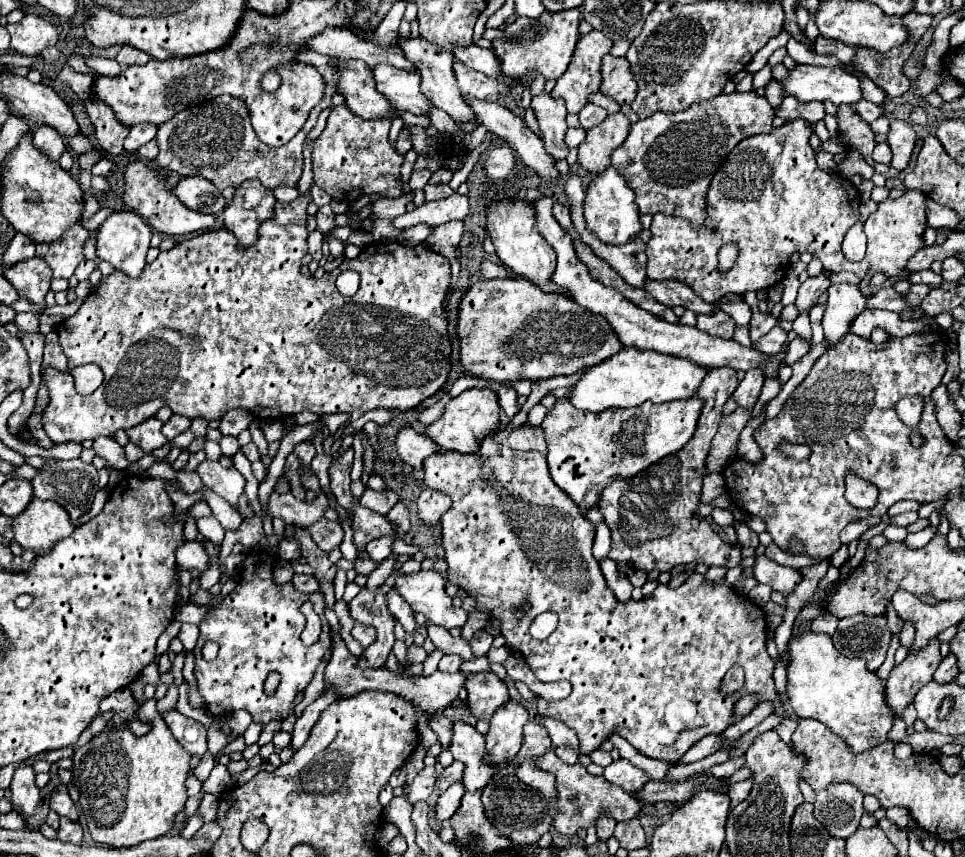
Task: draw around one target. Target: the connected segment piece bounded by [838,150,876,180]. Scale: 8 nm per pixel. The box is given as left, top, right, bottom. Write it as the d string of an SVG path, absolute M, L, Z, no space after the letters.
M850 150L844 158L844 162L838 166L838 172L844 176L844 178L850 178L852 174L860 174L862 178L870 180L874 176L874 168L866 164L866 160L856 152L856 150Z

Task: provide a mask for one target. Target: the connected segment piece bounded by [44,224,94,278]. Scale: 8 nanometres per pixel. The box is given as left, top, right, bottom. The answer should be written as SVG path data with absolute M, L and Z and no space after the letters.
M74 224L60 242L50 244L50 250L46 254L46 262L54 272L54 278L70 278L84 258L84 242L94 236L94 232L82 228L80 224Z

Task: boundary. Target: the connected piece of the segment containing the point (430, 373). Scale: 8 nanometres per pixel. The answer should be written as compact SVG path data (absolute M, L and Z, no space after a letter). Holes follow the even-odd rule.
M306 193L300 194L294 202L276 204L276 216L262 224L262 228L258 232L260 234L258 244L254 244L250 248L238 248L236 236L226 228L210 230L210 232L204 232L192 240L184 240L184 242L176 244L168 252L160 252L160 256L144 268L144 272L140 274L138 280L132 280L118 270L112 272L110 276L104 276L102 282L84 298L80 310L74 316L66 318L58 326L58 344L68 358L68 370L60 372L52 366L44 368L44 384L50 392L50 400L44 406L40 416L42 416L42 426L44 426L44 432L48 434L48 438L54 444L64 444L64 442L82 444L88 438L94 440L98 436L114 436L118 430L128 430L128 428L148 420L162 406L170 406L174 410L174 414L188 416L190 420L194 420L194 418L204 418L206 422L220 420L228 410L234 410L234 408L242 408L242 410L258 416L260 420L264 420L264 418L280 418L280 416L298 414L302 410L310 410L314 414L334 414L334 412L352 414L356 410L370 412L370 410L378 410L378 408L408 410L408 408L418 406L424 398L438 392L444 386L448 372L450 372L450 366L448 366L450 364L450 342L448 342L448 332L446 332L446 318L442 316L444 314L444 296L450 286L450 260L432 252L426 244L418 244L418 246L410 246L410 248L400 242L370 244L360 252L358 258L354 258L354 260L344 258L342 264L334 272L324 274L322 278L314 278L313 275L305 276L300 272L300 269L301 259L308 252L307 206L311 201L312 197ZM344 270L354 270L360 274L360 288L352 298L342 296L336 288L336 278ZM88 362L94 362L102 368L104 382L94 394L82 396L76 392L74 378L70 372L76 366L88 364Z

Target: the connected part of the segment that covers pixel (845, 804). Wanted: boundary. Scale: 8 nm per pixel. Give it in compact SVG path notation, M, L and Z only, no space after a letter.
M832 784L816 792L814 818L836 838L852 836L858 830L862 814L862 794L852 784Z

